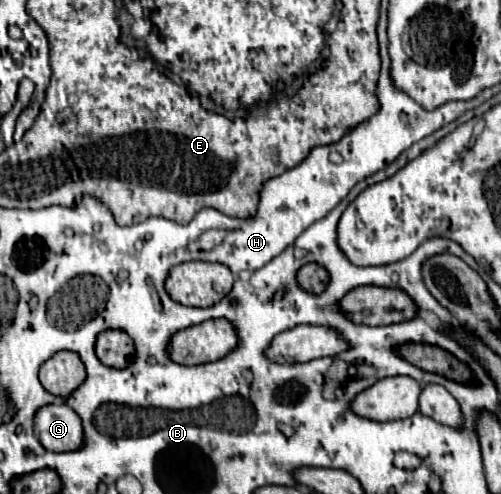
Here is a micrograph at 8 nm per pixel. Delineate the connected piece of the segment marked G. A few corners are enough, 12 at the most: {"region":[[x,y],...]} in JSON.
{"region":[[66,402],[40,408],[34,434],[50,452],[82,446],[80,416]]}

